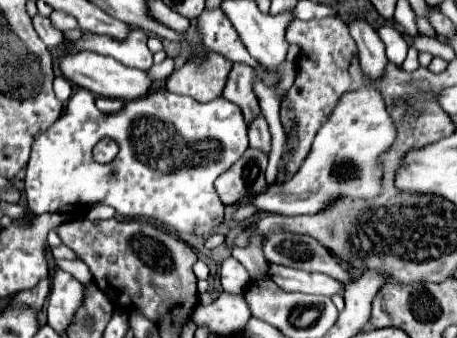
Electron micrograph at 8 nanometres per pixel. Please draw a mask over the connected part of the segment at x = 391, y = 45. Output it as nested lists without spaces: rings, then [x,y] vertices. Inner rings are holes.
[[[383,25],[377,33],[379,33],[381,41],[385,43],[387,59],[401,67],[401,63],[405,61],[405,53],[407,53],[407,41],[403,39],[403,35],[399,31],[395,31],[393,25]]]

